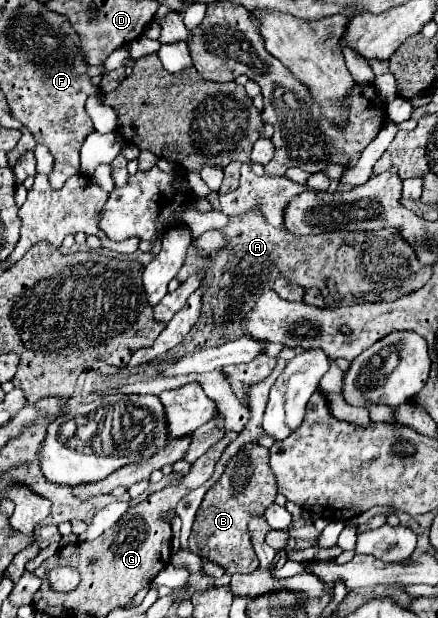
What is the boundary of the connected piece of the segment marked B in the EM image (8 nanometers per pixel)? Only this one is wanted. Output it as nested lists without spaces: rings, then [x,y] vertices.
[[[257,440],[247,442],[235,456],[229,458],[219,482],[207,490],[189,536],[189,550],[219,564],[227,570],[227,574],[253,572],[259,566],[259,560],[251,544],[249,520],[253,516],[263,516],[273,504],[275,494],[277,490],[273,472],[269,468],[269,450]]]

